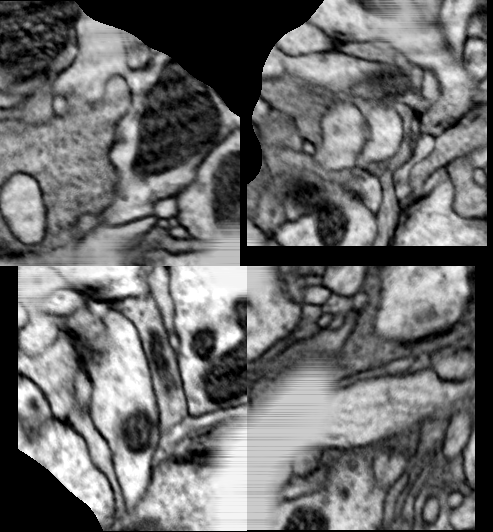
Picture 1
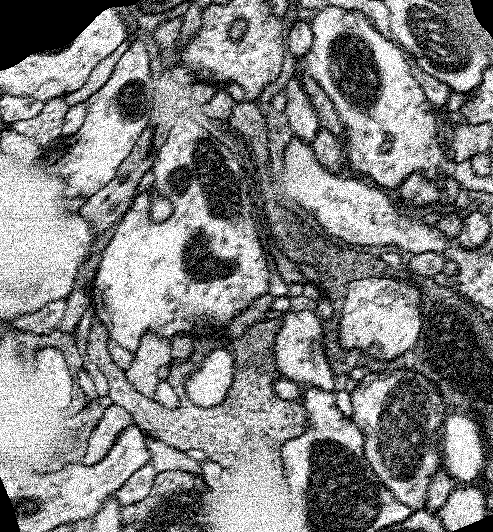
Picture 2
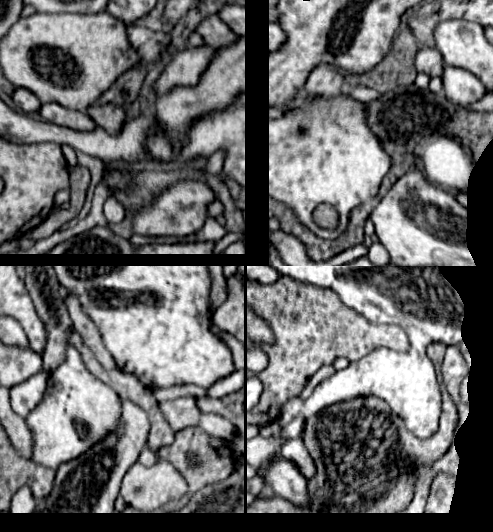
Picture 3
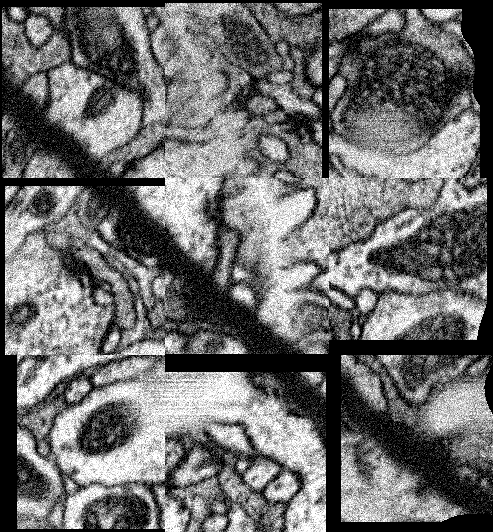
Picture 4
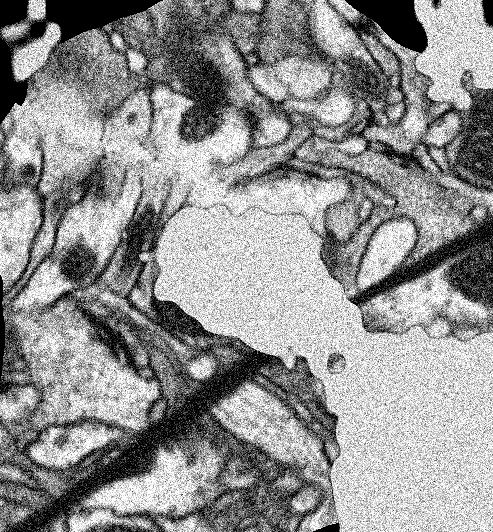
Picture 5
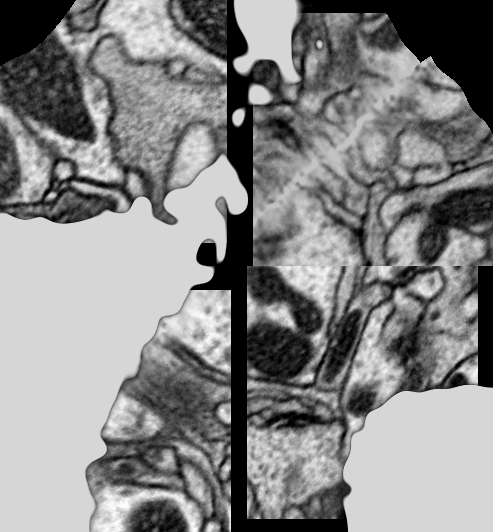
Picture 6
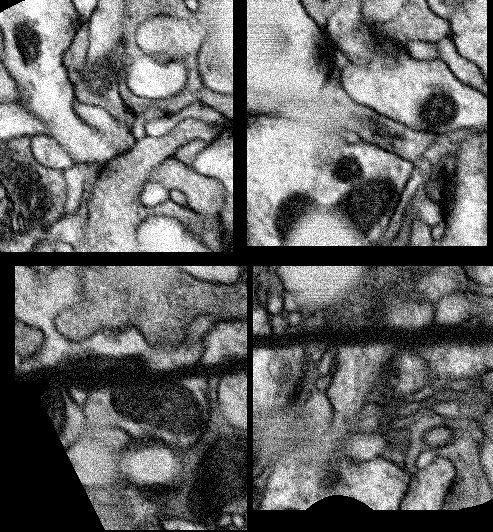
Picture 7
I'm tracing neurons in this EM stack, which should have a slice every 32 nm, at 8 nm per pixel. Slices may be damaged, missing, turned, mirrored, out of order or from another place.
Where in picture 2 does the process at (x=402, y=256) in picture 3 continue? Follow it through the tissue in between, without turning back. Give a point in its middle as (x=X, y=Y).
(x=396, y=415)

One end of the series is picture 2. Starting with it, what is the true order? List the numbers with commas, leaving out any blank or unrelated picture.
2, 7, 1, 5, 6, 4, 3

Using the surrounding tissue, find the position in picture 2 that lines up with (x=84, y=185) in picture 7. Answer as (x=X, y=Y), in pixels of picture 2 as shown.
(x=168, y=451)

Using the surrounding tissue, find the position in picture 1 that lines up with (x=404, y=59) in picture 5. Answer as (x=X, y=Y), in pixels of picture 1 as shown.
(x=391, y=37)

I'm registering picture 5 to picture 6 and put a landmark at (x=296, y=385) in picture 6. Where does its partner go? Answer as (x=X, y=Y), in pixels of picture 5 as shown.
(x=141, y=315)

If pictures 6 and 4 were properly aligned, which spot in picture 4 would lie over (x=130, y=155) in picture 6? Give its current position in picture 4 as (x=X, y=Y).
(x=329, y=243)

